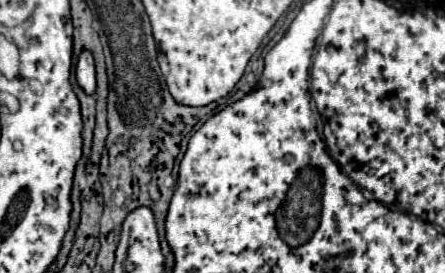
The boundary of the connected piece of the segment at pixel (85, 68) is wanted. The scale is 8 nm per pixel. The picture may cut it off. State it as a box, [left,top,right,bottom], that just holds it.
[75,51,97,95]

